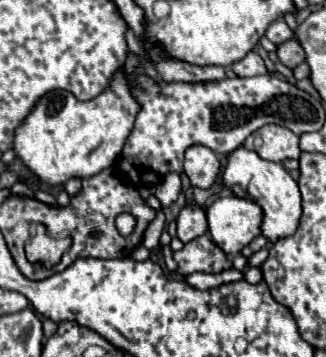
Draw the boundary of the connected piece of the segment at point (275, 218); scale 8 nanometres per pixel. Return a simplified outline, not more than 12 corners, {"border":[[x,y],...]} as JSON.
{"border":[[238,147],[222,179],[264,211],[272,243],[300,225],[300,189],[280,163]]}

